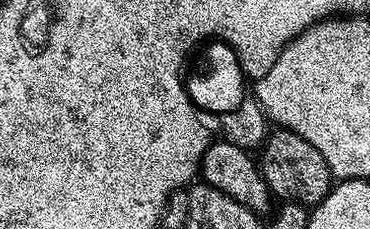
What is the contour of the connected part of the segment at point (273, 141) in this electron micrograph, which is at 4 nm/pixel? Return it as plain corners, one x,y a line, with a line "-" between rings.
284,129
274,130
260,148
259,166
261,176
267,181
270,192
276,198
278,195
278,200
316,205
323,201
323,197
327,197
331,186
327,161
323,161
323,153
319,153
315,145
303,141
299,133

